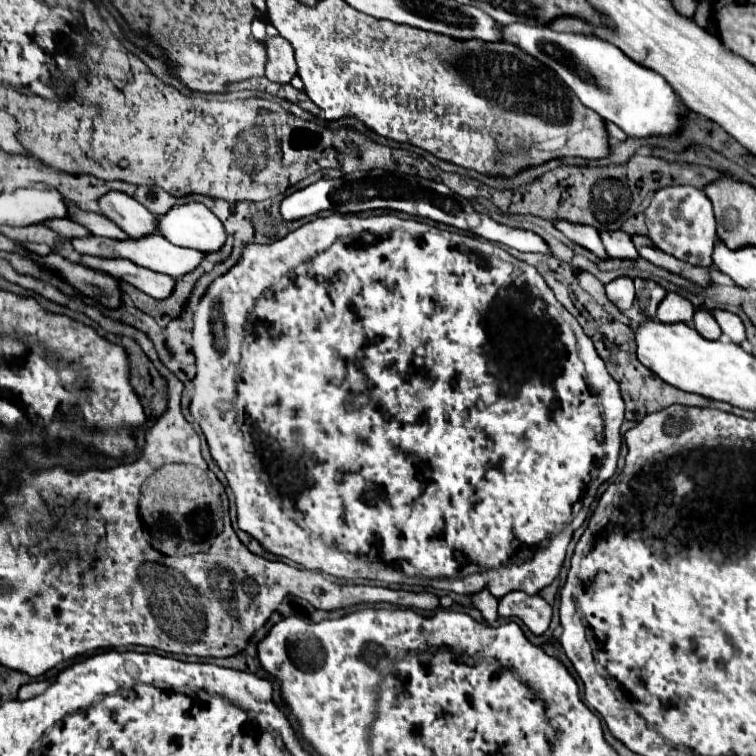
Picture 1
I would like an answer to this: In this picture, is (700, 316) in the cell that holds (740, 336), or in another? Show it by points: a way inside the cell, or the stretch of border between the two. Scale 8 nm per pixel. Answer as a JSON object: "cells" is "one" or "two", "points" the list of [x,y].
{"cells":"two","points":[[712,313],[714,315],[714,318],[716,319],[716,322],[718,322],[720,328],[722,329],[724,338]]}

